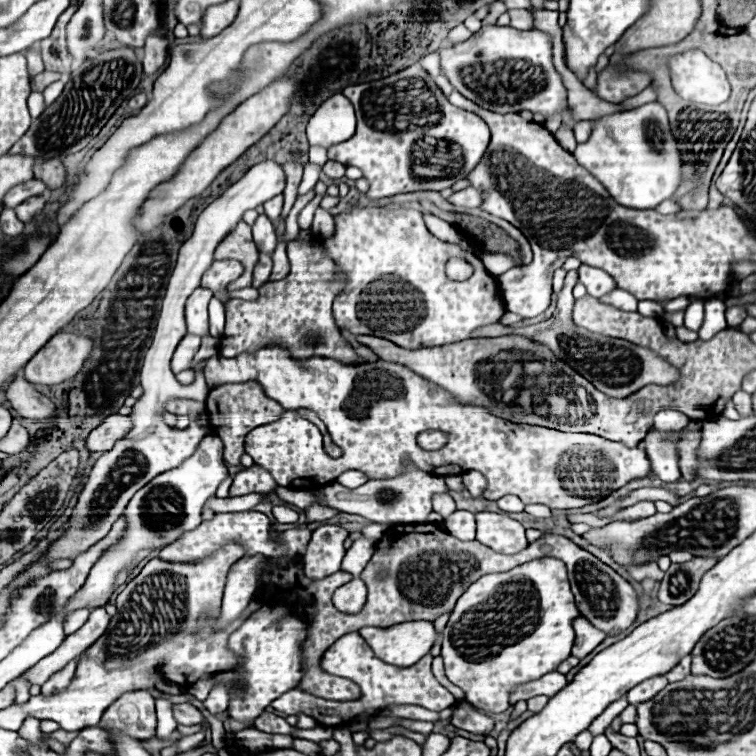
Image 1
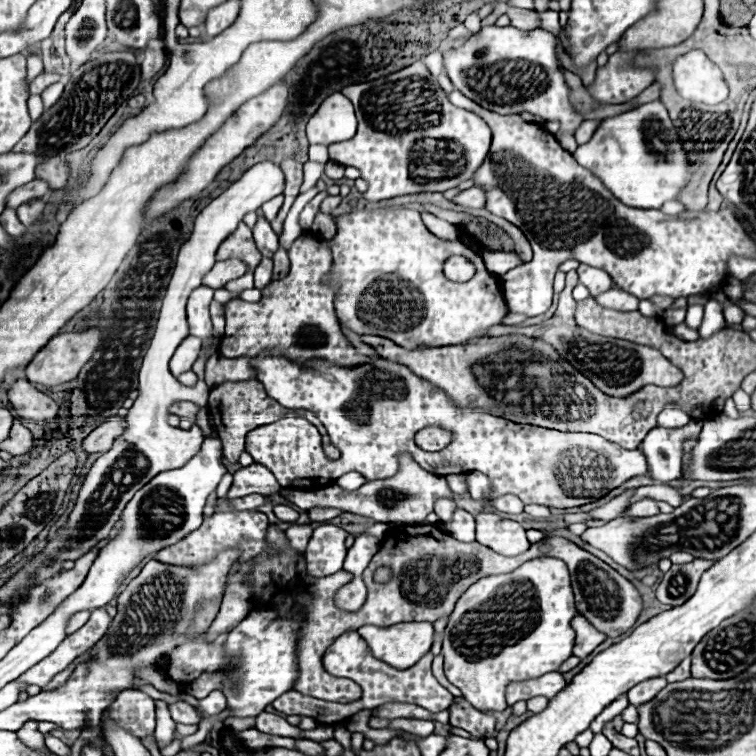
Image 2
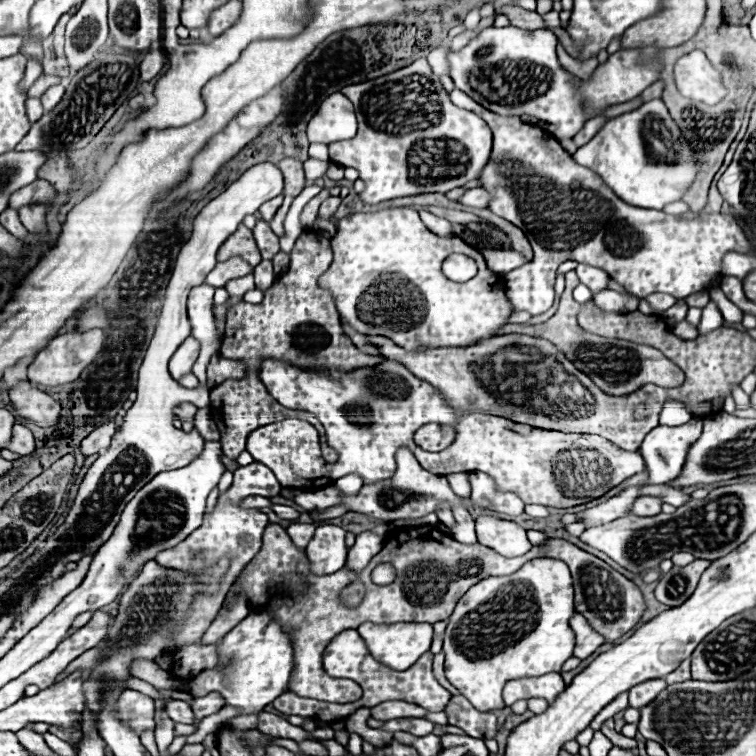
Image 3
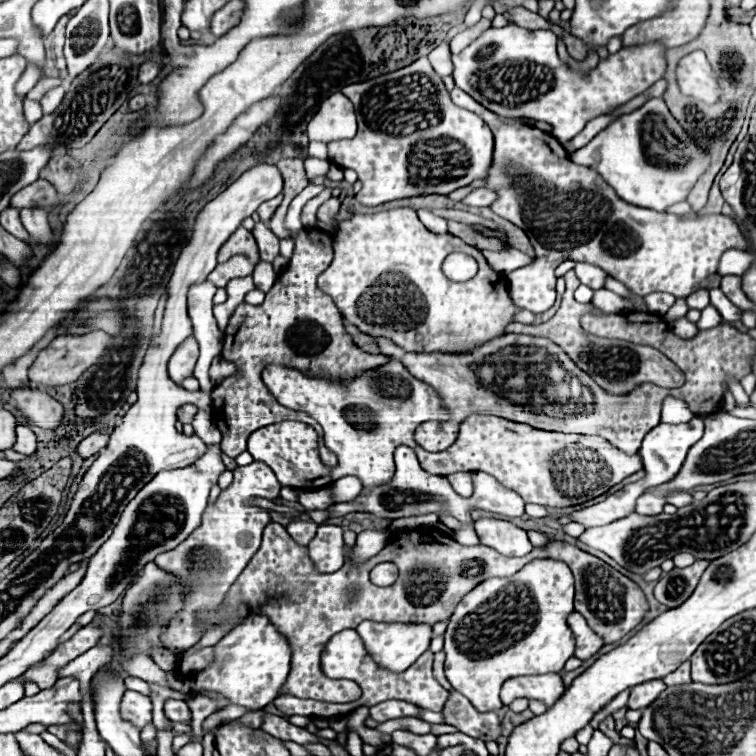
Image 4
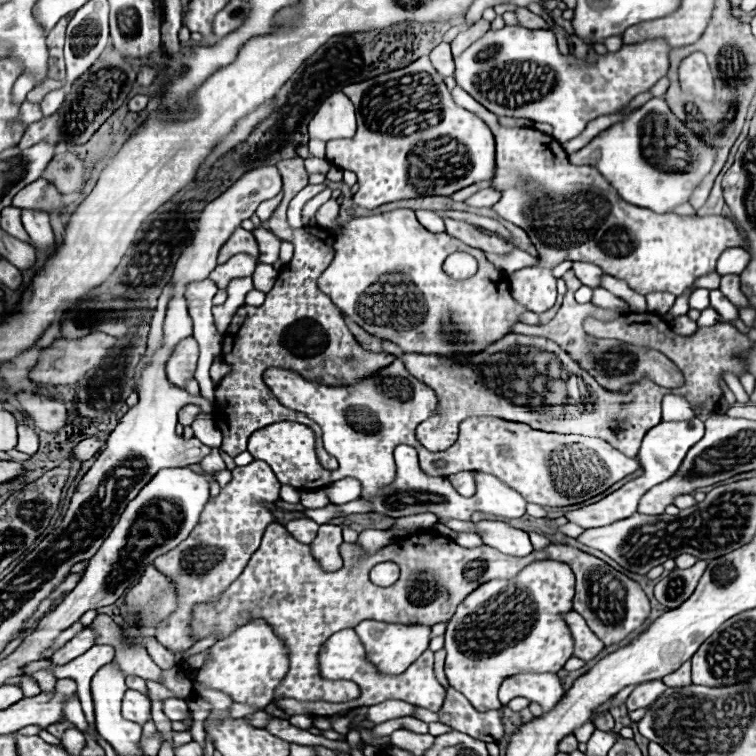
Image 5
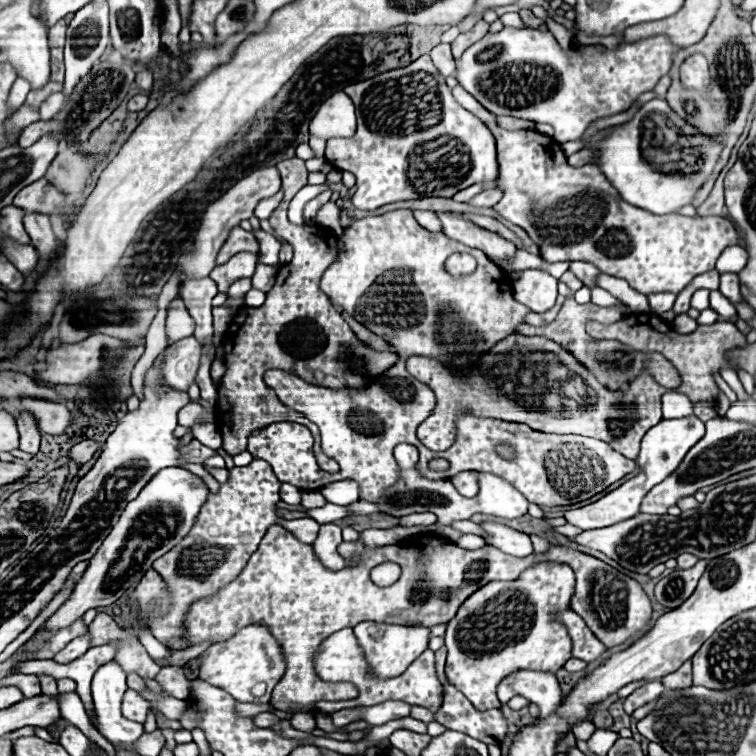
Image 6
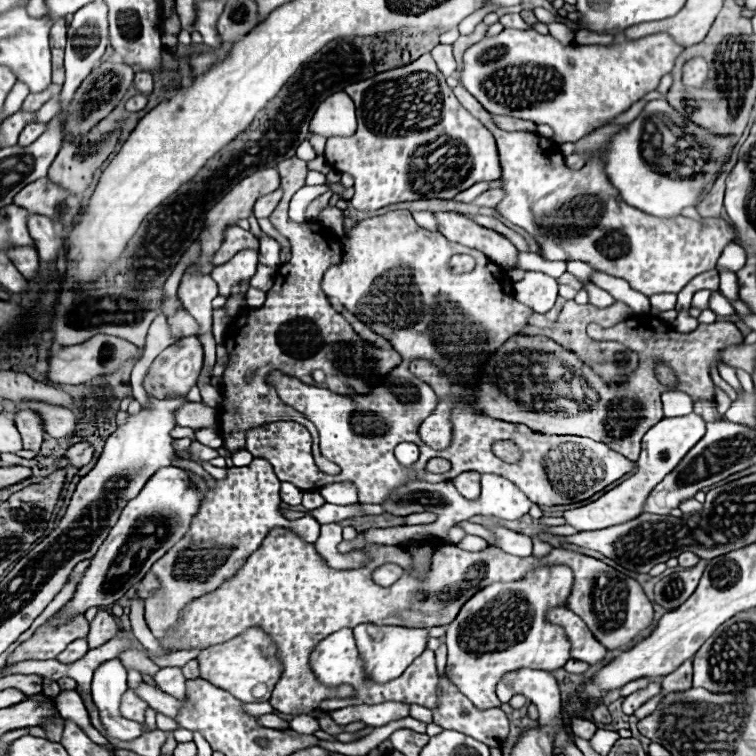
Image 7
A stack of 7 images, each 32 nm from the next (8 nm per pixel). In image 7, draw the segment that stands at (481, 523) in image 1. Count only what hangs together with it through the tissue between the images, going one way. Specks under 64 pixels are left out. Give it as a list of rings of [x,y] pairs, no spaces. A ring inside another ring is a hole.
[[[490,526],[490,530],[496,534],[498,548],[502,548],[504,552],[508,552],[512,556],[520,556],[520,558],[526,558],[526,556],[532,554],[532,540],[528,536],[512,532],[508,528]]]

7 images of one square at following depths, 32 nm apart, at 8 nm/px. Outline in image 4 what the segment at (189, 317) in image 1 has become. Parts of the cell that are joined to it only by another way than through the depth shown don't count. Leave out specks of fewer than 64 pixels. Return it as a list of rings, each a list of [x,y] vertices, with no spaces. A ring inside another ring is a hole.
[[[208,280],[202,284],[192,284],[188,290],[188,314],[194,324],[194,338],[200,344],[200,358],[194,368],[194,376],[200,382],[200,390],[208,396],[214,390],[214,384],[208,378],[208,368],[212,364],[212,358],[220,354],[222,348],[222,332],[216,326],[216,320],[212,316],[212,296],[216,288]]]

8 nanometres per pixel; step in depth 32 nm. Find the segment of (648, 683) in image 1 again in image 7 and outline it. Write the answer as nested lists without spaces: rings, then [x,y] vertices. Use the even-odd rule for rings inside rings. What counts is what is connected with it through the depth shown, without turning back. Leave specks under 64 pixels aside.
[[[652,682],[648,688],[638,690],[638,692],[630,694],[630,696],[626,696],[624,702],[622,702],[622,712],[628,714],[628,716],[634,714],[634,710],[638,710],[646,700],[650,700],[652,696],[656,696],[660,690],[662,690],[662,686],[658,682]]]

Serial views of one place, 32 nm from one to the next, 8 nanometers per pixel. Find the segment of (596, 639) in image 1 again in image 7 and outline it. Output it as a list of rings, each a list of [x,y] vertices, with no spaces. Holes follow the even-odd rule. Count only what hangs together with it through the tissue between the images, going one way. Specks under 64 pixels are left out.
[[[554,608],[546,614],[550,622],[556,622],[564,628],[566,638],[570,642],[570,658],[586,662],[586,664],[598,664],[606,658],[606,648],[592,636],[592,632],[586,628],[586,624],[574,616],[568,608]]]

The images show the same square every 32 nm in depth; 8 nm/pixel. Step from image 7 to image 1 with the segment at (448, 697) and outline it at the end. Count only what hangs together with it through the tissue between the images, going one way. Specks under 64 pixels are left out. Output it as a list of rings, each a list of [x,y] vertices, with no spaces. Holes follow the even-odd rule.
[[[458,700],[452,706],[452,720],[450,720],[456,728],[462,728],[466,732],[478,734],[478,736],[486,736],[492,732],[494,728],[494,720],[492,716],[478,712],[476,708],[472,708],[466,700]]]

